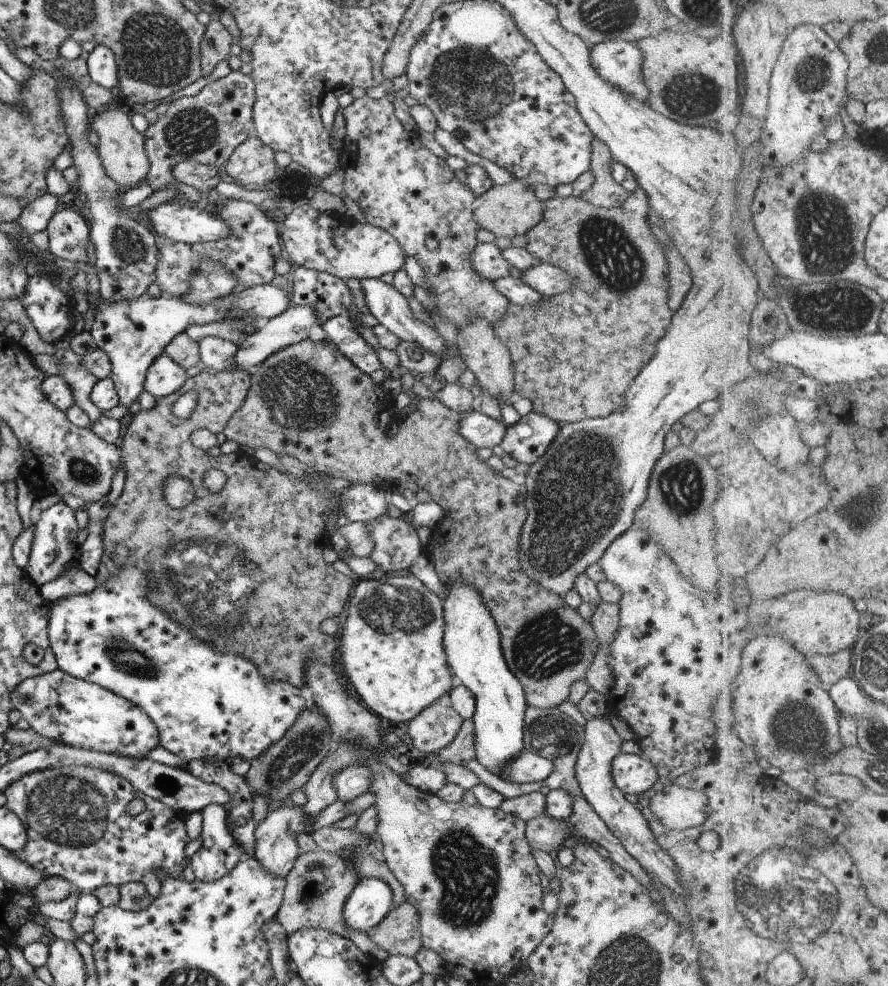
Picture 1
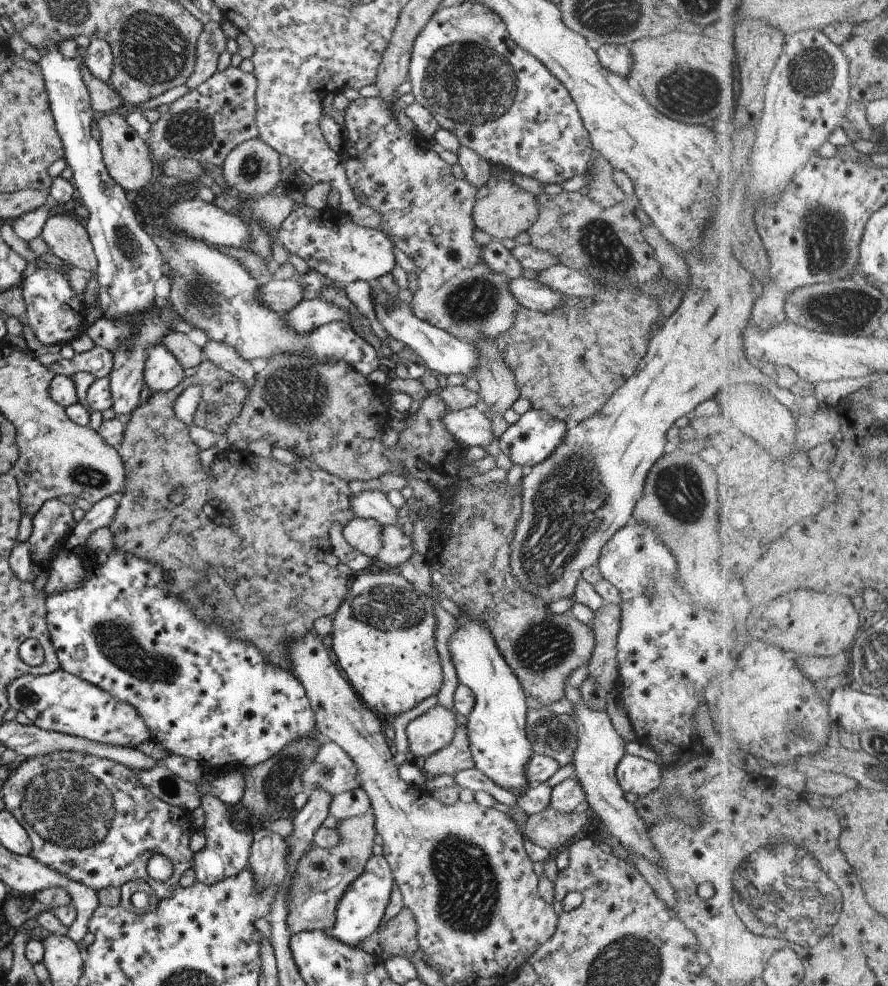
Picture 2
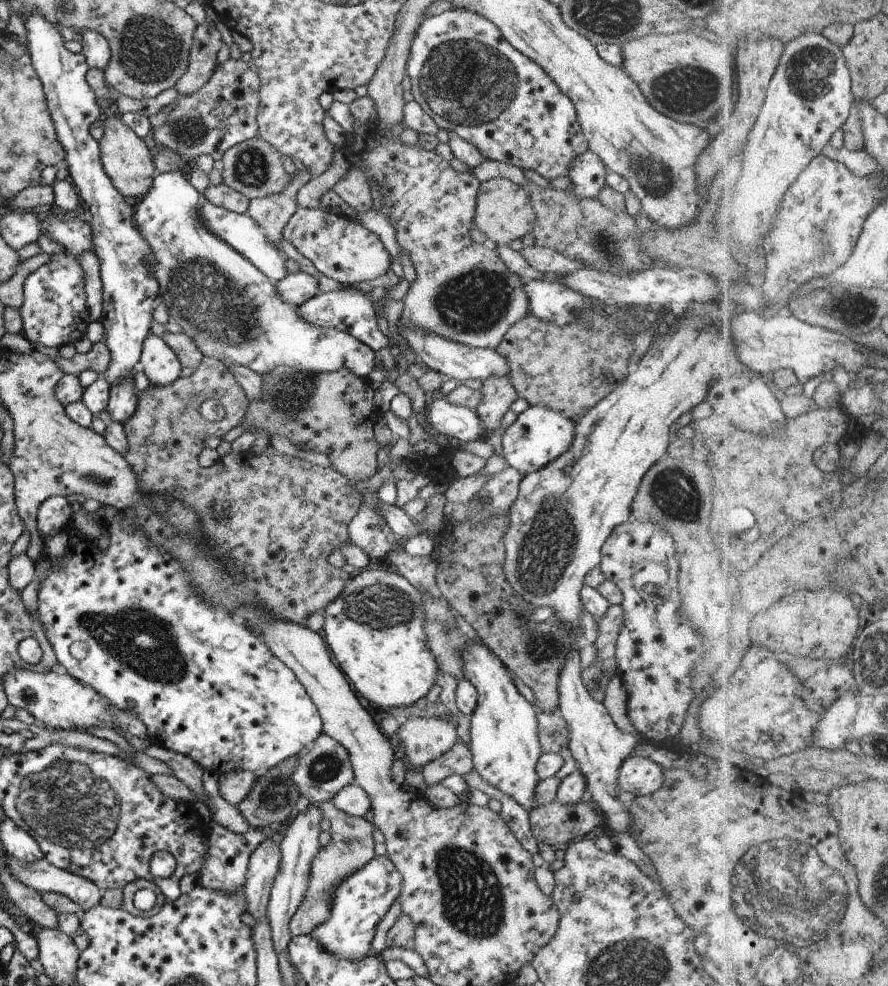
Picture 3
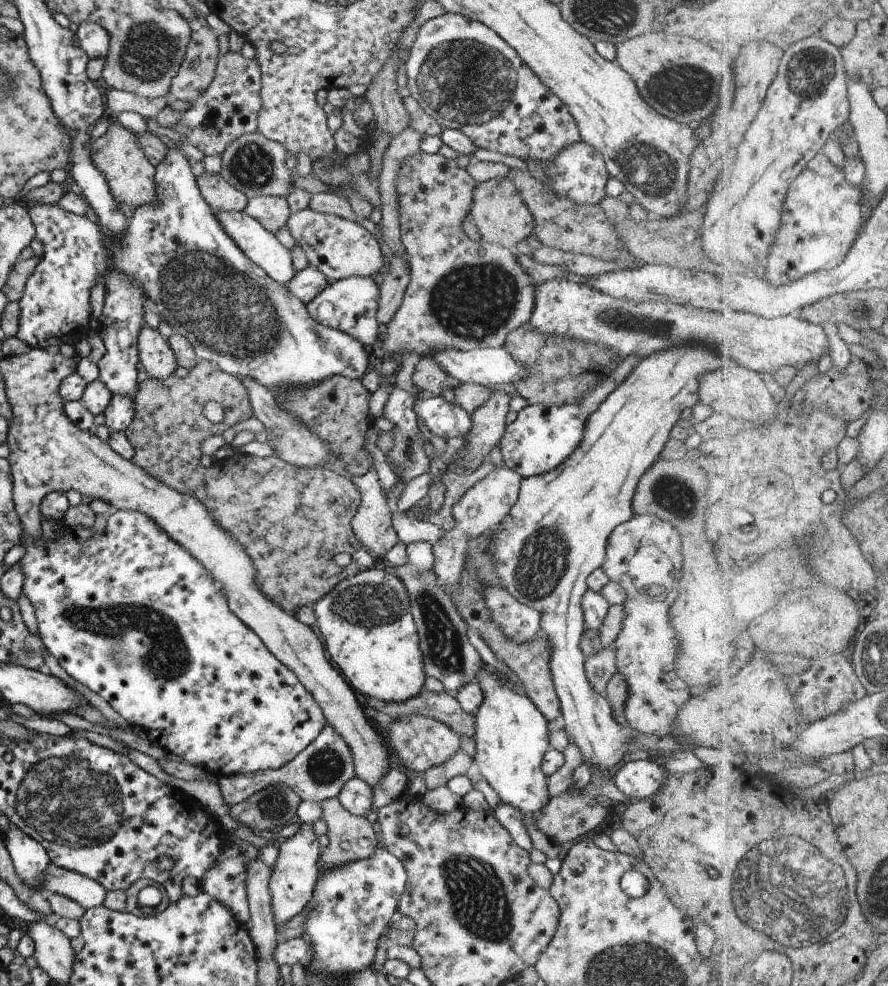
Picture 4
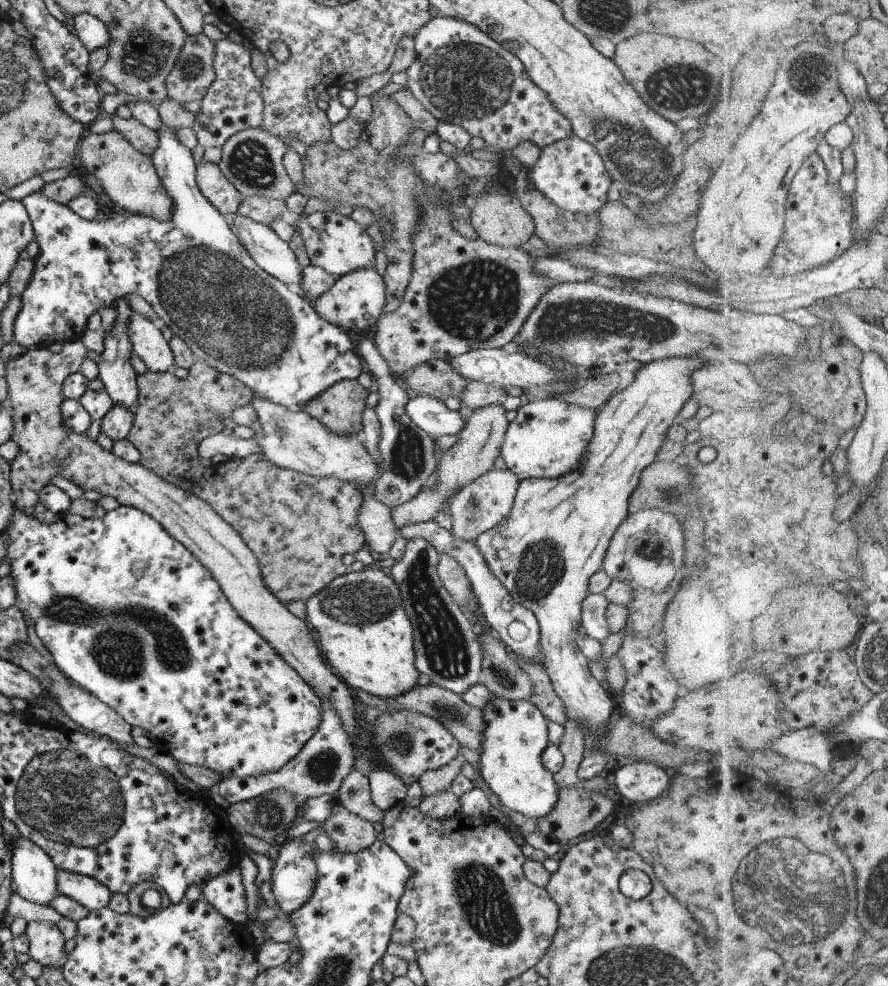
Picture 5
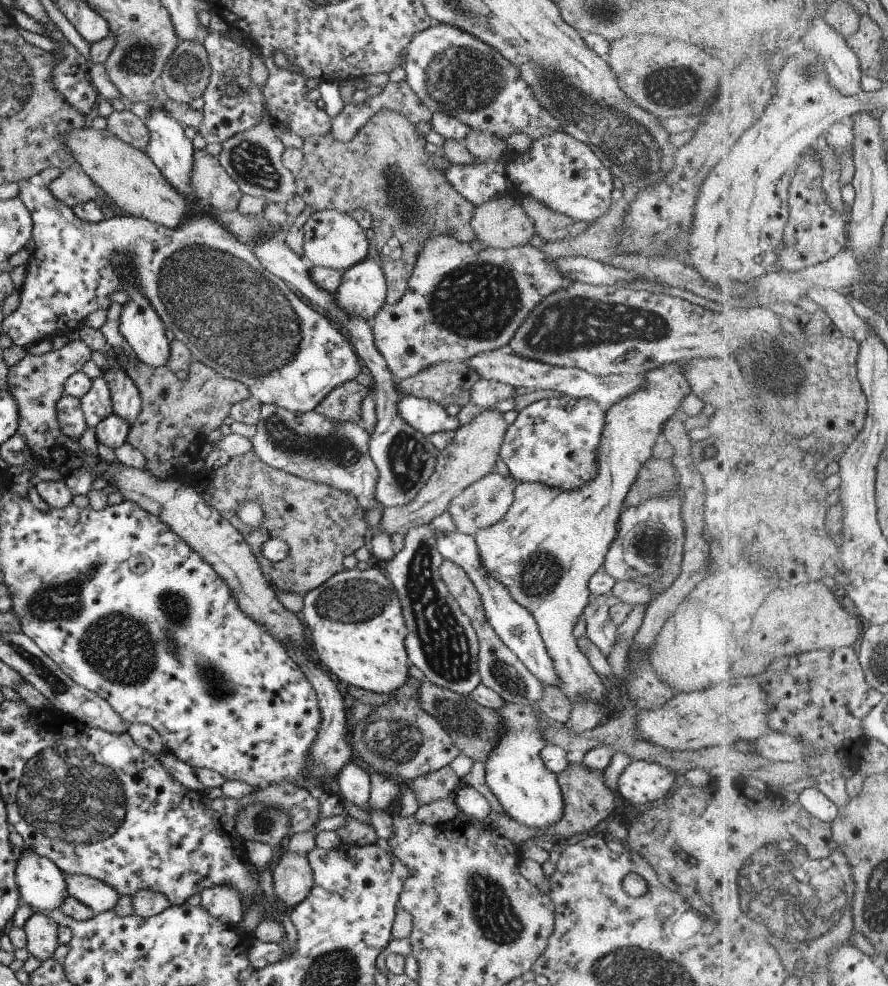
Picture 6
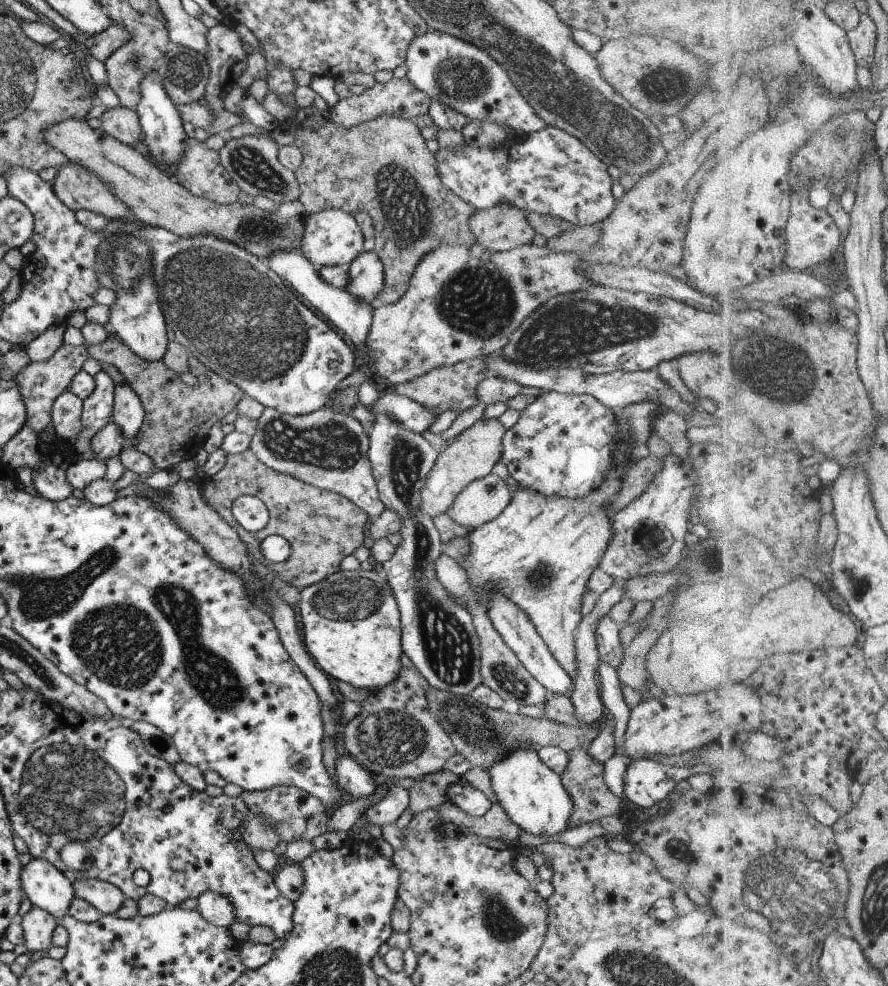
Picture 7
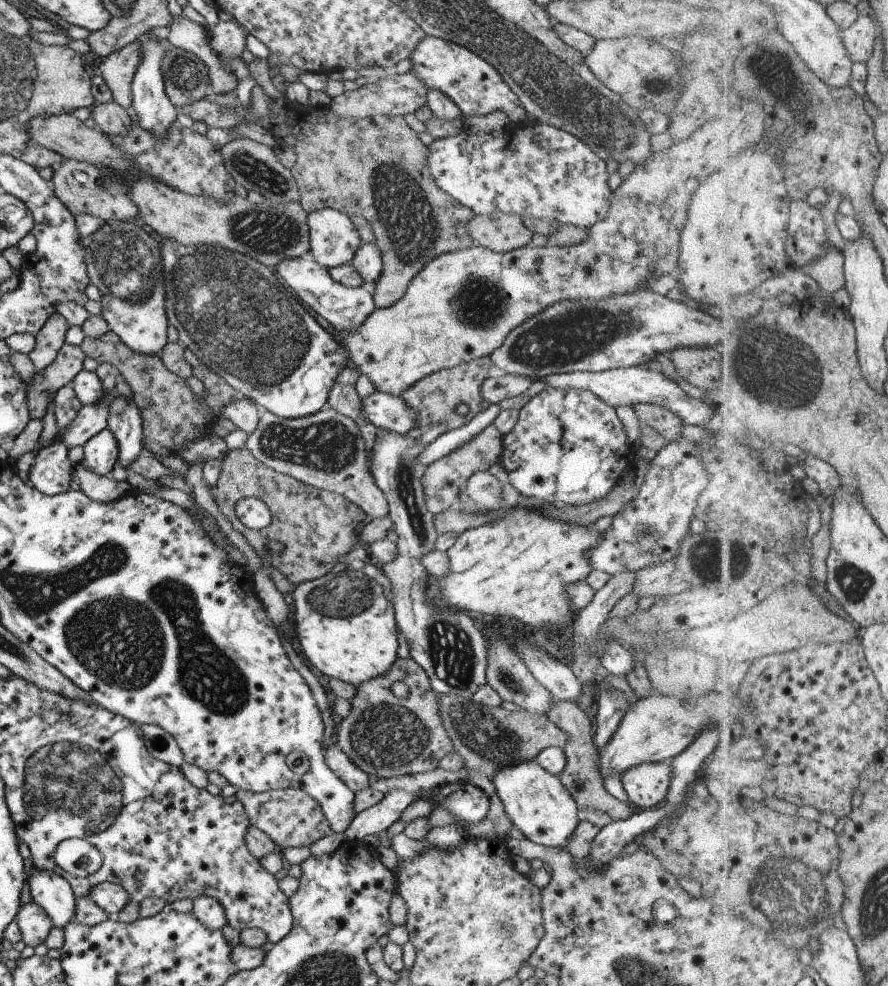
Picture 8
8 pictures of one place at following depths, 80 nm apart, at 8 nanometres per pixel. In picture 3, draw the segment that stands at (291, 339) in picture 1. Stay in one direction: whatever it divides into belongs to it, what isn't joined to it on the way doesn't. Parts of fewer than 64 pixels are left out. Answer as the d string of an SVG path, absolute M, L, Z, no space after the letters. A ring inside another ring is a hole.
M353 285L345 286L344 290L315 294L297 308L297 314L310 325L321 328L336 328L343 332L348 332L353 338L360 340L369 346L372 351L390 348L389 340L377 329L375 322L375 312L370 300L369 293L365 294L355 289Z

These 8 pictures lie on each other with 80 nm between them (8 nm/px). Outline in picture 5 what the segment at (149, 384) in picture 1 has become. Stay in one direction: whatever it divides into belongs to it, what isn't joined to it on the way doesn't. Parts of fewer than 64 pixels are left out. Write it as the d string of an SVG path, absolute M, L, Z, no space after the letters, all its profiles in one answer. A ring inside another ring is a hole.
M132 312L128 322L128 339L133 354L139 357L147 371L164 373L172 369L173 357L168 342L153 322Z

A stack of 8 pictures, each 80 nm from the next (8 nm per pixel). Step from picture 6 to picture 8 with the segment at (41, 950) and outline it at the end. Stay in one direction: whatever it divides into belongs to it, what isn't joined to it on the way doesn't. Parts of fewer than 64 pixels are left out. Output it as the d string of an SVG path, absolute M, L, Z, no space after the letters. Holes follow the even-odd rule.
M33 901L21 904L13 921L19 927L20 937L24 945L31 946L31 948L43 943L49 930L53 927L45 911Z

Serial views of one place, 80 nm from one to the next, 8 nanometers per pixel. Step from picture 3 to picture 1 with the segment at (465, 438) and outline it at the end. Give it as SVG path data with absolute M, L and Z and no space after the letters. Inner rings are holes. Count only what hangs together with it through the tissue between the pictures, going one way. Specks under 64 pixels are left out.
M479 411L467 412L458 422L458 433L476 448L493 448L505 434L506 426Z

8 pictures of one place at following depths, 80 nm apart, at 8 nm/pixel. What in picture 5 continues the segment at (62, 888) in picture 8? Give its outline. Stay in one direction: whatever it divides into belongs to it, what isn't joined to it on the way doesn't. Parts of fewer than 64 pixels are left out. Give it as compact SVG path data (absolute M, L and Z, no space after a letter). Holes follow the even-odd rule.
M19 835L9 841L10 877L17 894L38 905L47 905L58 894L56 866L29 839Z

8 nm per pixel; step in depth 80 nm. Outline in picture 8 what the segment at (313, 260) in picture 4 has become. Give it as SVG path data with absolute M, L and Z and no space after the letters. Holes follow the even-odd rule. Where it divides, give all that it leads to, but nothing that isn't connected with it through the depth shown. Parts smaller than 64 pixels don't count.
M327 206L306 216L308 251L326 270L346 265L361 244L358 232L346 214Z

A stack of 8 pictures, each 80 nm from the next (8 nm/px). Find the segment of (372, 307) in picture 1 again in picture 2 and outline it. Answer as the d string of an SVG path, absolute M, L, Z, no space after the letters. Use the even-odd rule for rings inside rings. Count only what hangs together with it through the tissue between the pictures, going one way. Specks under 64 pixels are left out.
M381 287L370 288L370 299L376 319L389 337L411 348L426 369L439 374L442 379L451 374L466 374L467 378L473 377L477 360L476 352L469 342L457 339L444 330L419 320L407 304L402 303L397 297L389 296Z

